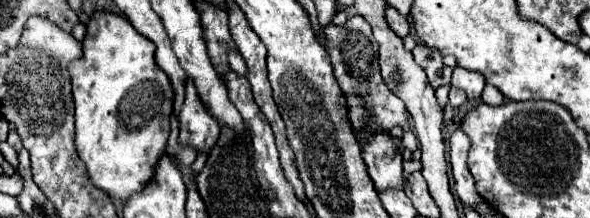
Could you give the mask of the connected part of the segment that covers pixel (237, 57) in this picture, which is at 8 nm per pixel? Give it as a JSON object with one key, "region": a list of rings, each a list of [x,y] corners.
{"region":[[[232,50],[230,52],[230,60],[228,60],[228,66],[230,66],[230,70],[232,72],[236,72],[236,74],[240,74],[240,76],[246,76],[248,72],[248,68],[246,68],[246,62],[244,62],[244,58],[242,58],[242,54],[238,52],[238,50]]]}

